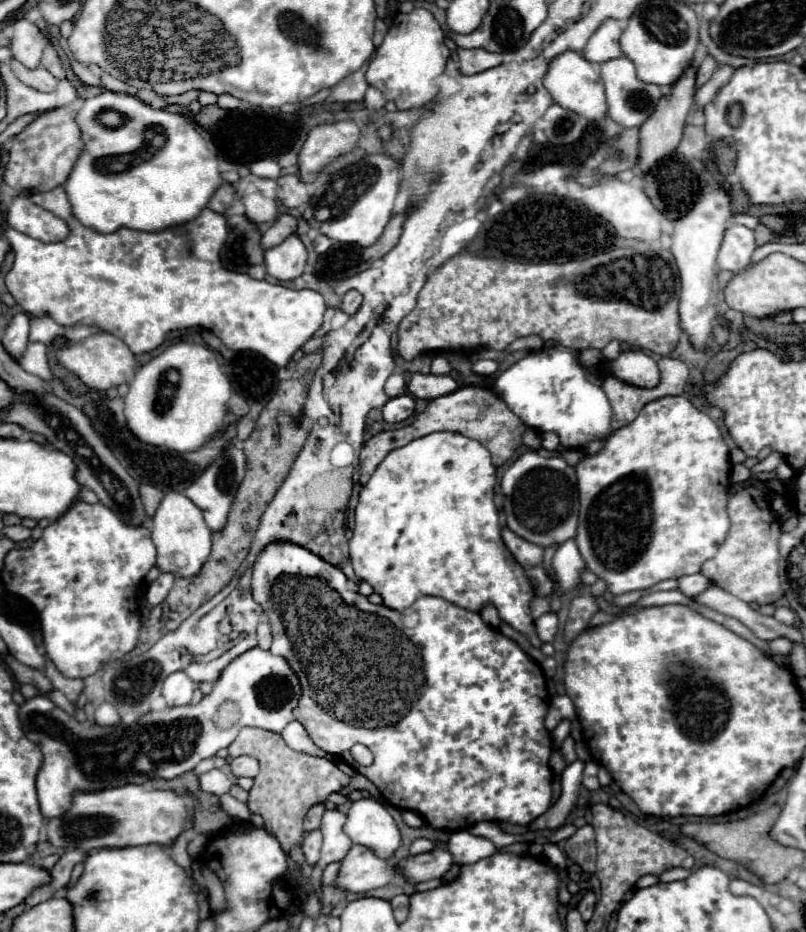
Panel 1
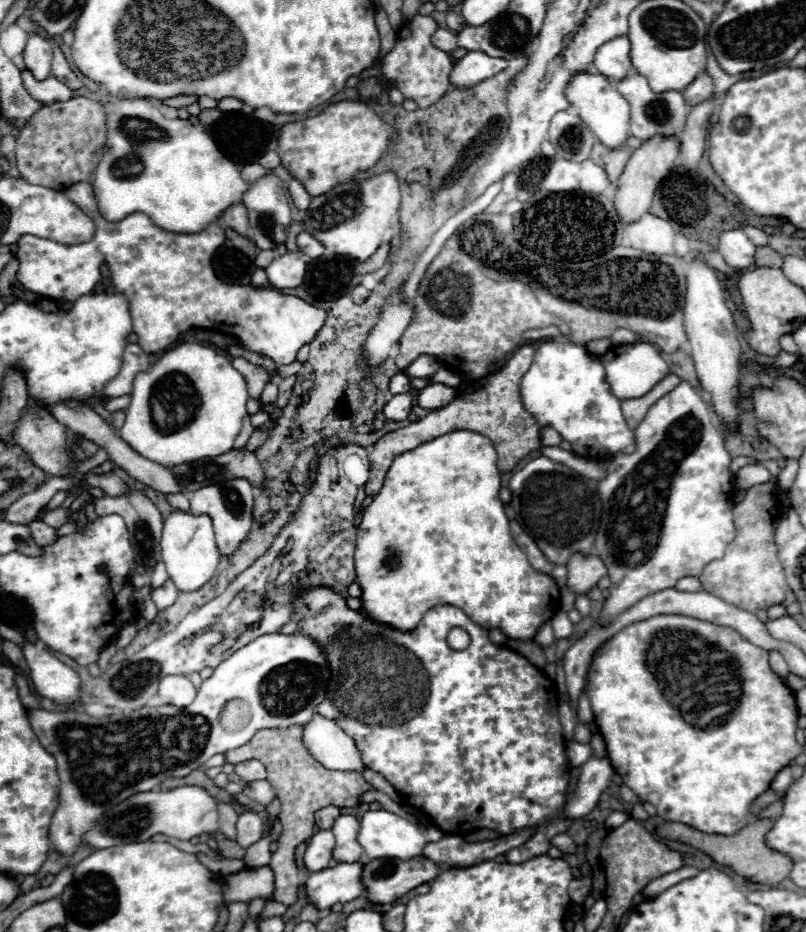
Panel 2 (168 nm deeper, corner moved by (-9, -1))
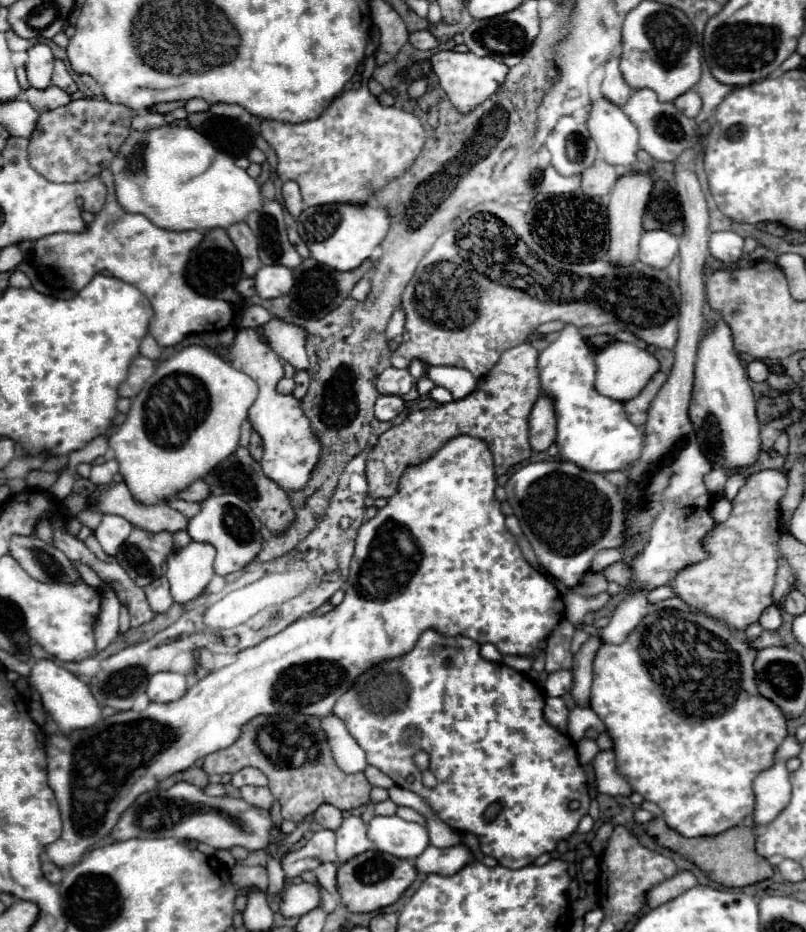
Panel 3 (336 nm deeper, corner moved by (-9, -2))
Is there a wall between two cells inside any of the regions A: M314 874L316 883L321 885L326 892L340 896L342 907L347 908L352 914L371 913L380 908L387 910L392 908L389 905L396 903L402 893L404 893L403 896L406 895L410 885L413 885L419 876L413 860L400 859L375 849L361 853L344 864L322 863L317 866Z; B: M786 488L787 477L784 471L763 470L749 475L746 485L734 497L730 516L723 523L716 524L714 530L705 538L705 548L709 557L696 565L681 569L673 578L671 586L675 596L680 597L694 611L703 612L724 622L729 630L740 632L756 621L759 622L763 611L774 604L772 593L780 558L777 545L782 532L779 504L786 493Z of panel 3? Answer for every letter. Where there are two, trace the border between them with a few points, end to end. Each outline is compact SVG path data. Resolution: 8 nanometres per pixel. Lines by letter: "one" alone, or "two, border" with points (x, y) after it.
A: two, border (339, 864), (336, 869), (336, 888), (339, 895)
B: one

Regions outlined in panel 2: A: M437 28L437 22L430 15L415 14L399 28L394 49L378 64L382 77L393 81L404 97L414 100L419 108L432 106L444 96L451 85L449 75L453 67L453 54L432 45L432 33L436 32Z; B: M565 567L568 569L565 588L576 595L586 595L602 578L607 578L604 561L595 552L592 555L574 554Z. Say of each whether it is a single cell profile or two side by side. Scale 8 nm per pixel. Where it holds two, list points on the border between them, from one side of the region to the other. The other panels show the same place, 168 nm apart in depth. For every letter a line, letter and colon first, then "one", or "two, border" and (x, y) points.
A: one
B: one

